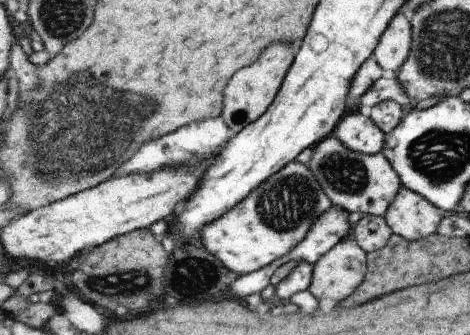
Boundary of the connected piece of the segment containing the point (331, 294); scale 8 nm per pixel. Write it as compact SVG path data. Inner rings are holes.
M350 237L337 242L313 264L313 281L311 294L317 300L333 300L339 302L357 290L366 273L366 252Z

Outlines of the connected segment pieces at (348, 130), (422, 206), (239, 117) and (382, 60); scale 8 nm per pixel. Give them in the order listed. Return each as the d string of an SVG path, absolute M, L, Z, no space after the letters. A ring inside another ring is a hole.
M358 111L343 116L332 135L351 152L373 155L383 151L383 132Z
M401 187L389 202L383 219L391 233L415 242L419 238L429 240L437 234L436 228L442 219L439 214L439 210L419 194Z
M275 42L275 44L267 46L267 50L263 50L263 56L253 66L249 66L247 70L241 70L231 80L231 86L227 86L227 102L225 102L223 118L231 128L232 137L240 134L253 122L259 121L259 118L262 118L267 110L270 110L269 106L274 105L293 62L295 62L293 44L291 42Z
M396 14L389 20L375 44L372 58L384 75L394 75L411 50L411 26L407 18Z

